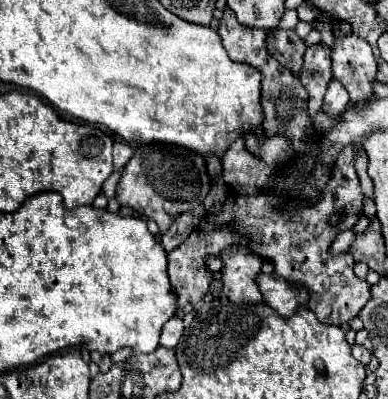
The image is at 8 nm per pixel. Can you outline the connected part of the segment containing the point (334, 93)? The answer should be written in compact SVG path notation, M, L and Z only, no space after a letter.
M331 78L329 86L327 86L327 94L325 94L325 102L323 102L323 110L329 114L329 116L337 116L341 114L347 104L349 104L349 96L347 96L347 90L343 88L343 84L339 84L339 80Z

